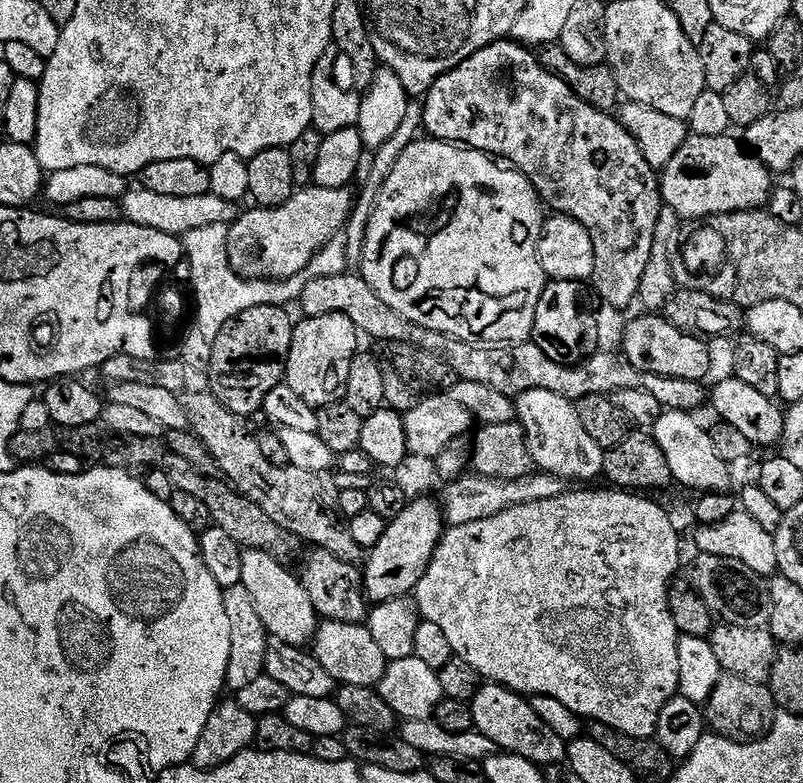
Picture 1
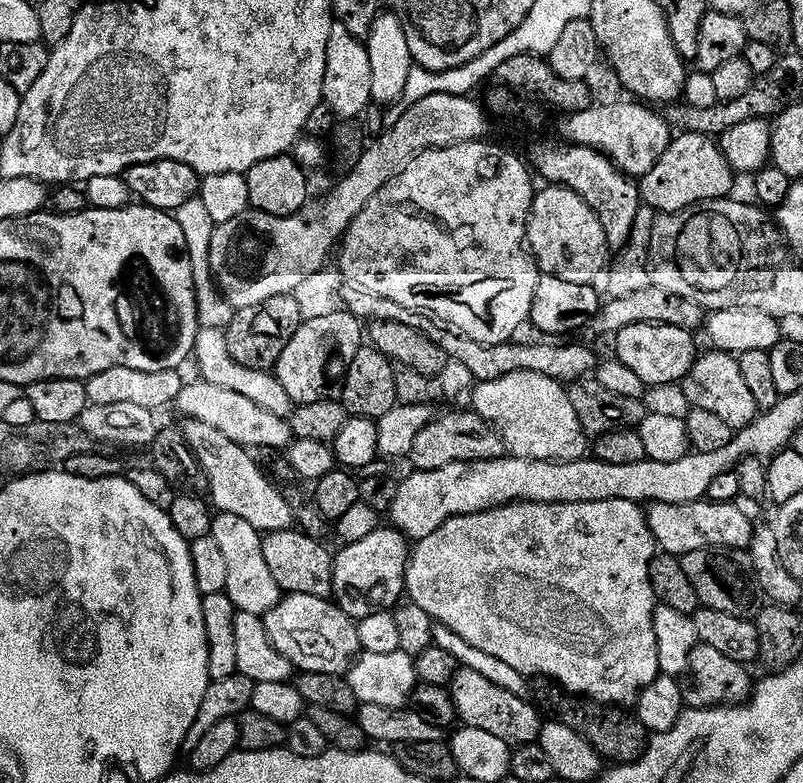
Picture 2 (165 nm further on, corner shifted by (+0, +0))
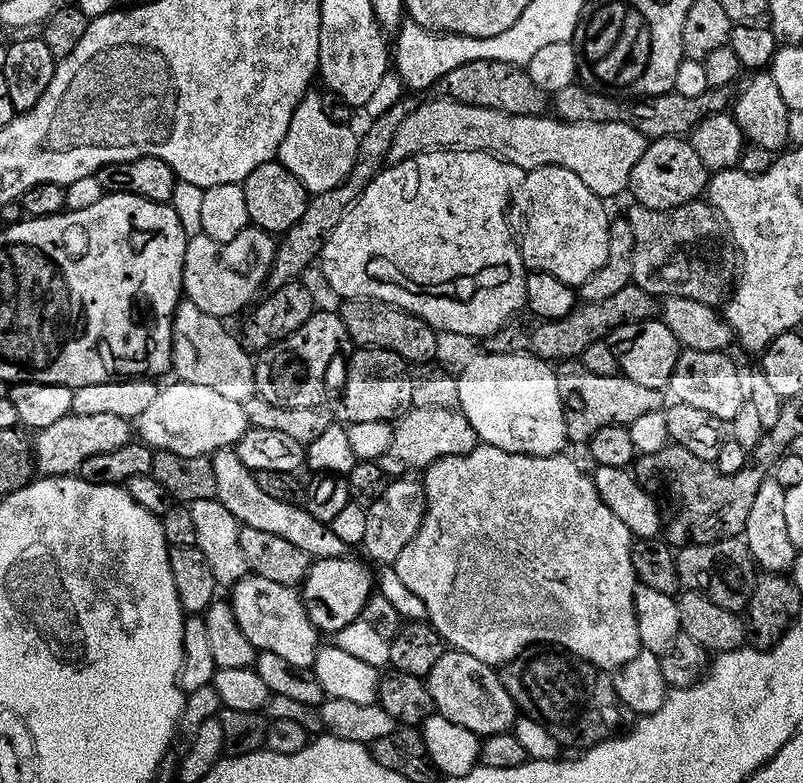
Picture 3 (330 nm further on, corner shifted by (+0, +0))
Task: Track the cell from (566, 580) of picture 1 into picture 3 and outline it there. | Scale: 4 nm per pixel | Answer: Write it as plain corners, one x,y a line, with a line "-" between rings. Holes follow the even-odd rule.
481,446
465,456
439,460
433,468
427,469
423,476
424,498
428,502
424,521
414,542
410,542
406,550
402,550
394,567
398,578
402,578
407,588
414,590
414,594
418,594
418,598
422,598
422,602
426,604
428,620
438,635
444,639
445,645
451,646
457,652
470,654
470,658
478,658
478,662
493,666
503,666
511,660
517,660
529,651
530,646
555,646
575,656
577,660
584,660
596,668
603,668
609,674
624,668
639,656
642,649
638,634
638,618
634,610
634,598
638,587
632,561
634,537
616,517
614,510
610,510
606,502
602,502
595,479
589,473
587,476
568,454
527,456

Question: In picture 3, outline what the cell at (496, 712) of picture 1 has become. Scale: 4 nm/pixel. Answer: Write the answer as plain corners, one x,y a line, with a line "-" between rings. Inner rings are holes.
455,650
445,651
442,662
434,666
434,670
426,677
426,683
430,690
430,698
434,698
434,706
437,713
444,716
457,726
463,726
475,736
487,738
497,736
503,732
512,732
518,719
518,709
514,698
506,690
501,673
493,665
478,662
478,658
470,658
470,654

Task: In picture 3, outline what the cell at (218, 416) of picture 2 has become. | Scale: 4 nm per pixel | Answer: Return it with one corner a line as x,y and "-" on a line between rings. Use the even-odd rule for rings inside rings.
173,382
169,388
160,388
158,398
138,421
138,436
156,452
178,454
182,458
209,458
217,452
232,450
250,431
248,415
243,404
230,402
209,387

